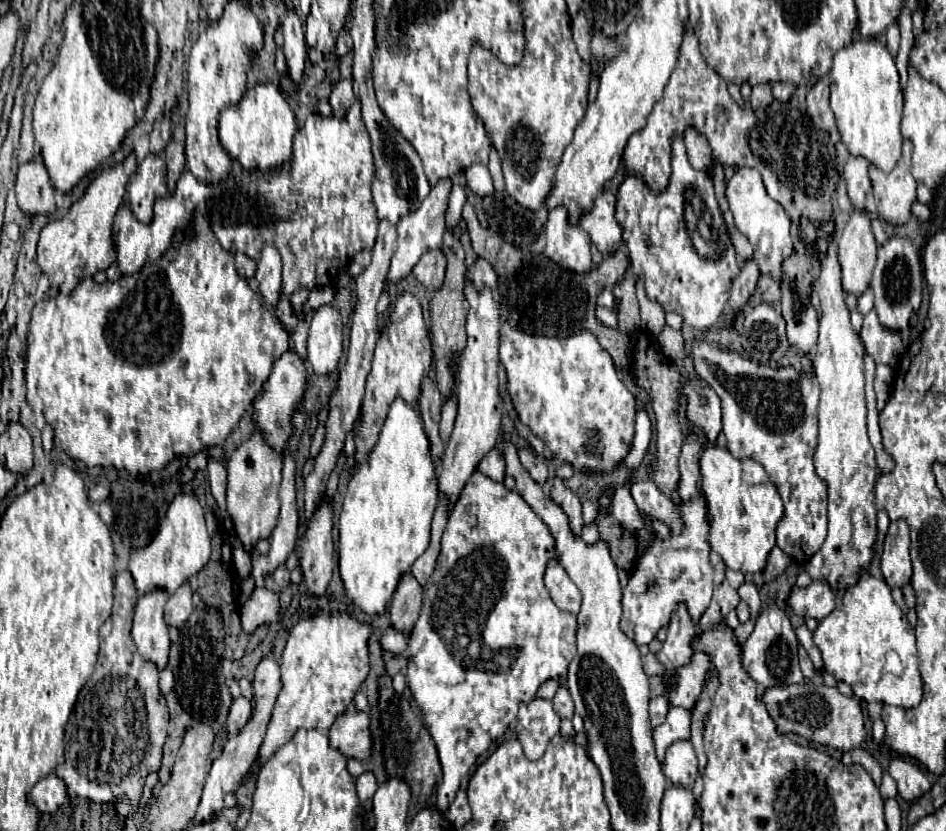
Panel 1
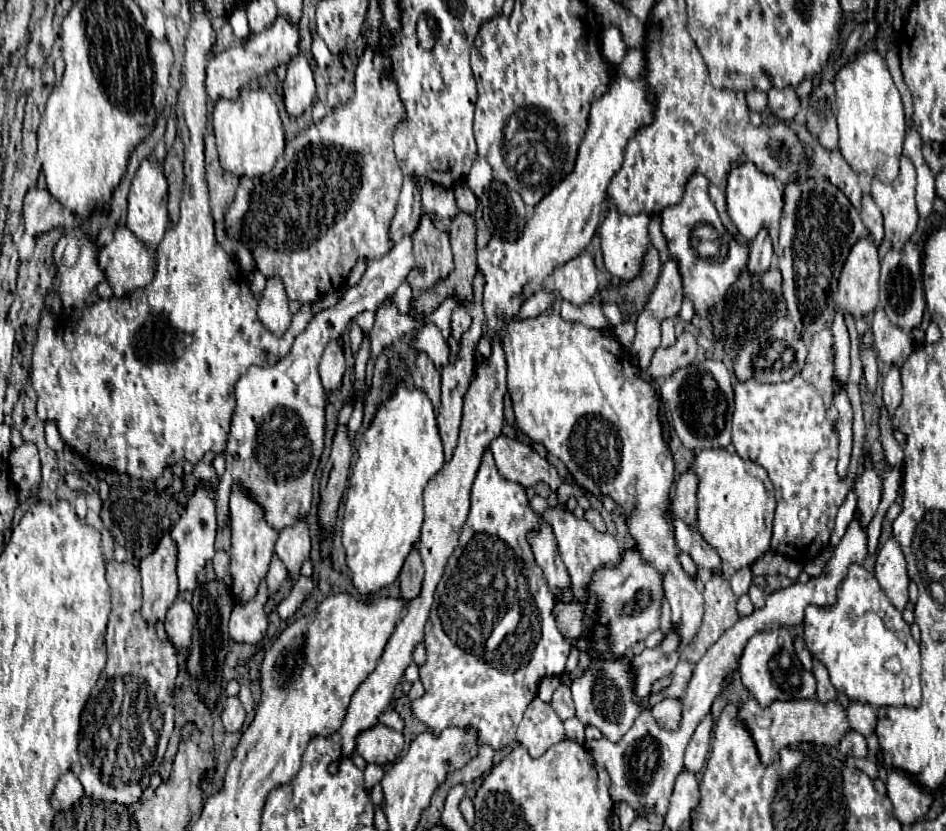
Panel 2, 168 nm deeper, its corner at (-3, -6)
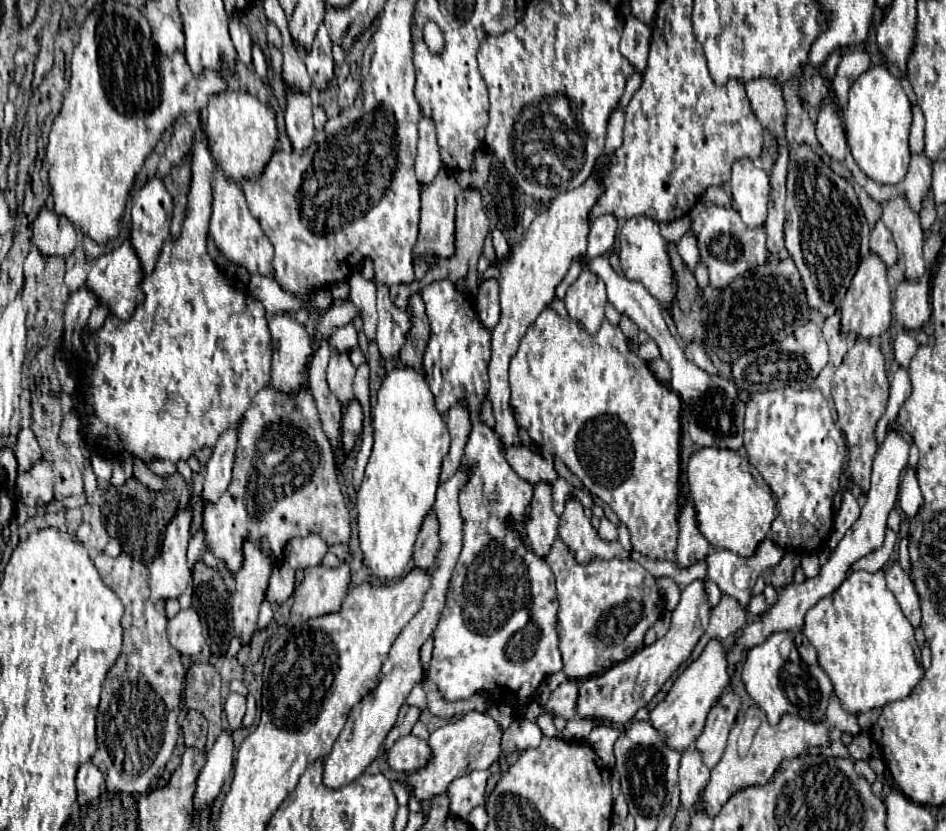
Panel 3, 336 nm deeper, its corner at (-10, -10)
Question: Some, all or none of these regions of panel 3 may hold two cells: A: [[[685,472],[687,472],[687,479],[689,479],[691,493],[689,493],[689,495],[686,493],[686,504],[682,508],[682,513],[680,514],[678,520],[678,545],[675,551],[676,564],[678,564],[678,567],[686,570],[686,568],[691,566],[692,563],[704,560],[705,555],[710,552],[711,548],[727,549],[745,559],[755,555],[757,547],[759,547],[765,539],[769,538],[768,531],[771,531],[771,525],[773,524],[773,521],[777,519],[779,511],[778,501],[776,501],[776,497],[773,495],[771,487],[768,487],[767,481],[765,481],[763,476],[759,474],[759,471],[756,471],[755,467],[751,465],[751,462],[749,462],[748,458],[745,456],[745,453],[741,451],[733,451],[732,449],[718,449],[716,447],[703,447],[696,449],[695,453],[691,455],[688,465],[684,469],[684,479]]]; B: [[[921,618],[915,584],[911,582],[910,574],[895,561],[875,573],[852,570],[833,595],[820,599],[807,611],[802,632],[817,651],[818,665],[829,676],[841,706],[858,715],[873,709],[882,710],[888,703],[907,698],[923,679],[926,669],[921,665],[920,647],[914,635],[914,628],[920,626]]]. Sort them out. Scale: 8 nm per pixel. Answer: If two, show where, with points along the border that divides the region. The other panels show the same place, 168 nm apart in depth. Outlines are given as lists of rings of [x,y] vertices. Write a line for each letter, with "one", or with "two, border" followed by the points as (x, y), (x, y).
A: two, border (687, 499), (692, 502), (698, 528), (711, 547)
B: two, border (884, 570), (885, 584), (894, 596), (902, 614), (913, 628)

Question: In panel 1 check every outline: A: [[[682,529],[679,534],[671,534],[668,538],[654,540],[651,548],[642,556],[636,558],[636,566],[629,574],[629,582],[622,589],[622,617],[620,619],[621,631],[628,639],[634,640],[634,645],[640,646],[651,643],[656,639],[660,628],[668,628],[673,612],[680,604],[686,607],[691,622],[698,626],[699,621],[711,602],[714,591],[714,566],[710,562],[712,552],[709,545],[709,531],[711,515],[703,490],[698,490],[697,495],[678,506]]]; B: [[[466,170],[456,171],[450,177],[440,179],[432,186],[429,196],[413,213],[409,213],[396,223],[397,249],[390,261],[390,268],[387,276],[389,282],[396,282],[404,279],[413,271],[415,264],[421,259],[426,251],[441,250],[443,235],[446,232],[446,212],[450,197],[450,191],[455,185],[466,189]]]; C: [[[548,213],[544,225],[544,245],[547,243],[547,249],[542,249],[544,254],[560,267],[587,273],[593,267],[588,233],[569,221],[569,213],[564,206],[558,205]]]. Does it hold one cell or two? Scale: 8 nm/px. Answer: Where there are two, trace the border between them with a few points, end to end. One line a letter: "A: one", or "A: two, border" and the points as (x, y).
A: one
B: one
C: one

